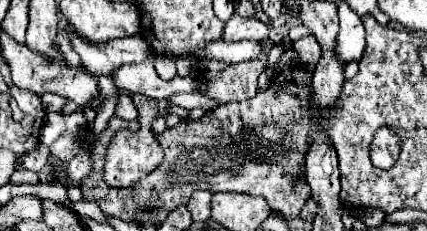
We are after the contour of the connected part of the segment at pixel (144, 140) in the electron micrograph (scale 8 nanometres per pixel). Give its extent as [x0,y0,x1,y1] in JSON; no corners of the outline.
[104,94,164,186]

